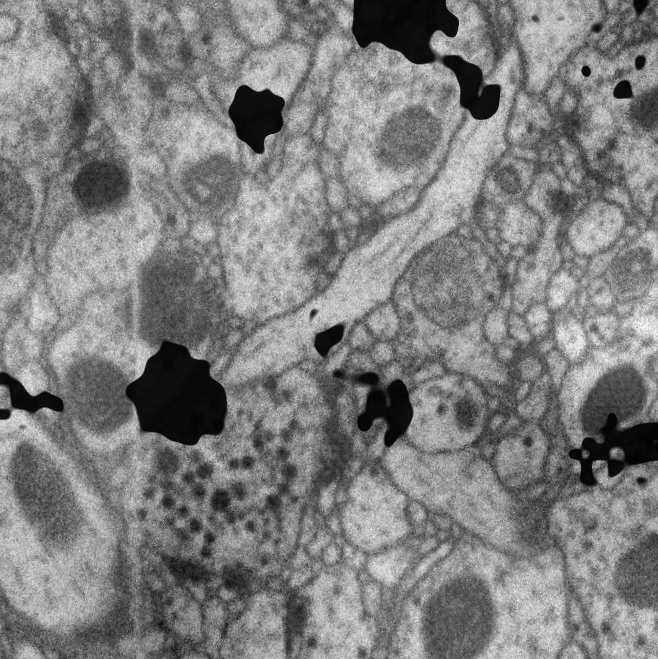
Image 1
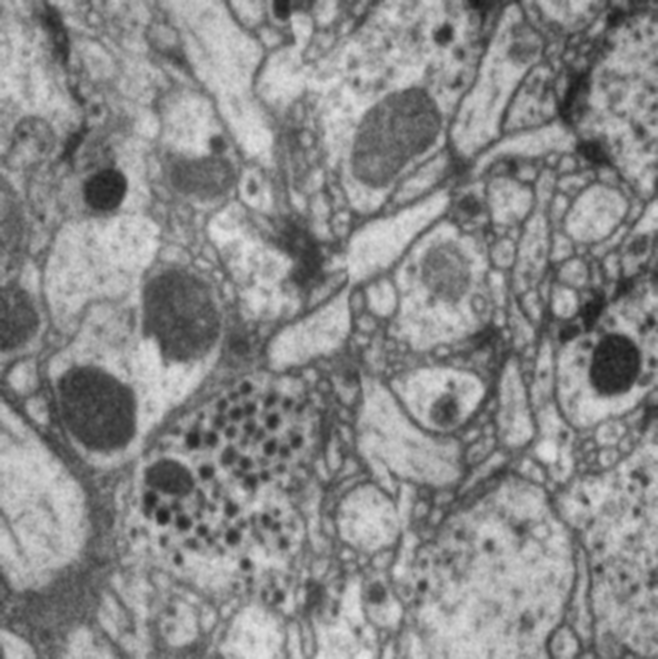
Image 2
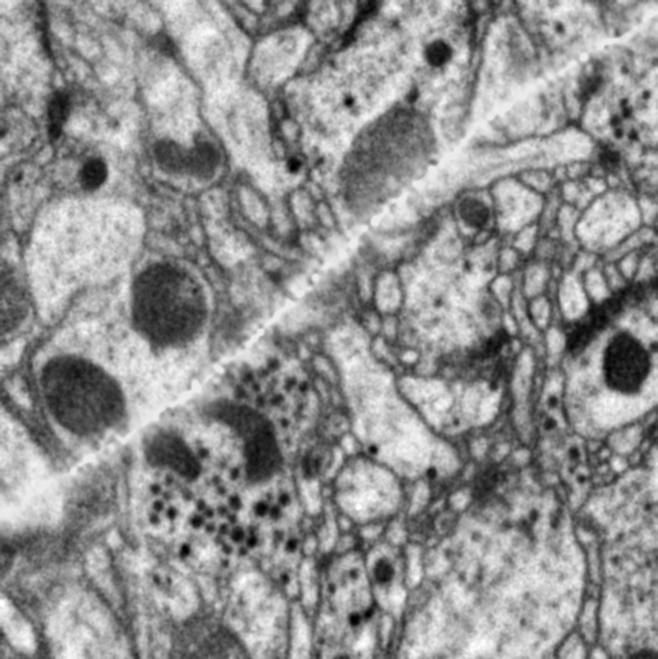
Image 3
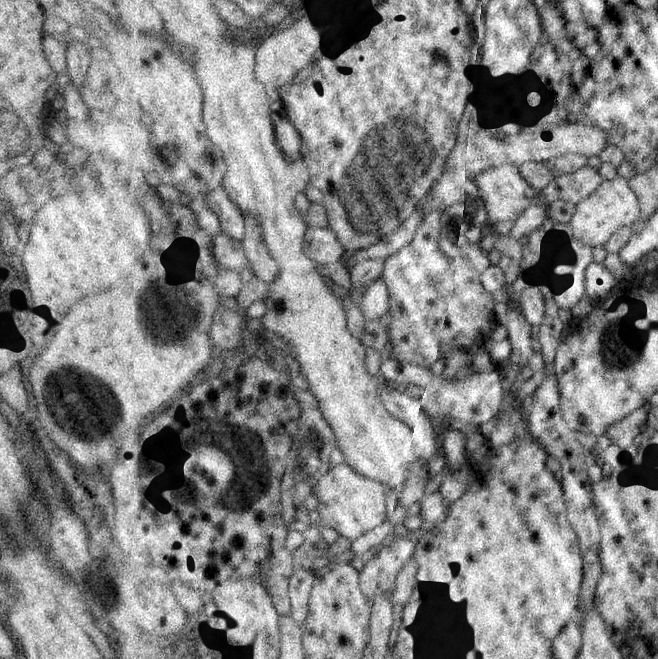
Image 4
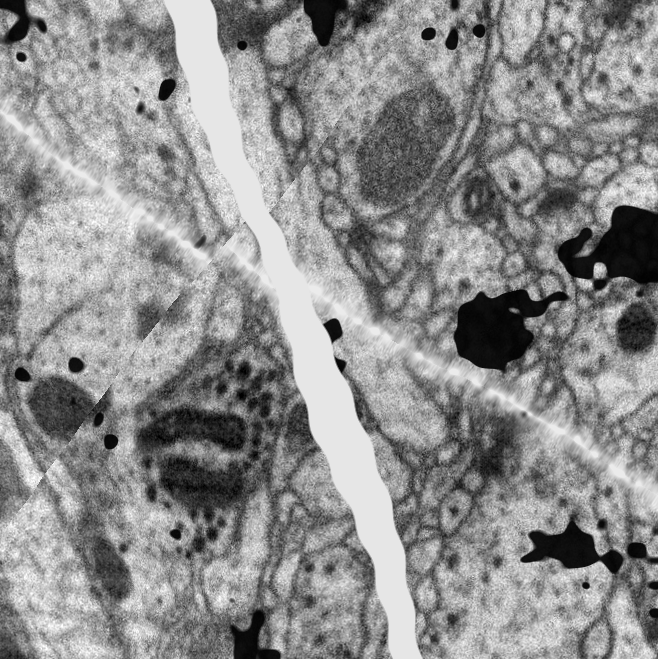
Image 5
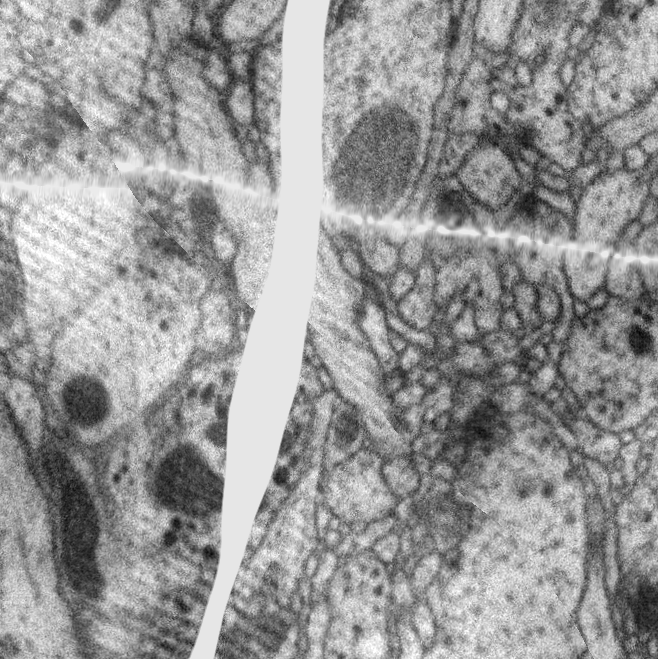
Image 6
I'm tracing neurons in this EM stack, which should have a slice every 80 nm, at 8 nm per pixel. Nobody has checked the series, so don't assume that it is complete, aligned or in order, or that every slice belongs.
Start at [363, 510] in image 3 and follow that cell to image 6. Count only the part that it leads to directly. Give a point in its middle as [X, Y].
[356, 489]

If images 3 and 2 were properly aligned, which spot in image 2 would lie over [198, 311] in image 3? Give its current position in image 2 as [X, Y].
[208, 320]

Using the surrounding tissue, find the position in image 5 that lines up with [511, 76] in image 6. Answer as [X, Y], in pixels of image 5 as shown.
[532, 66]

